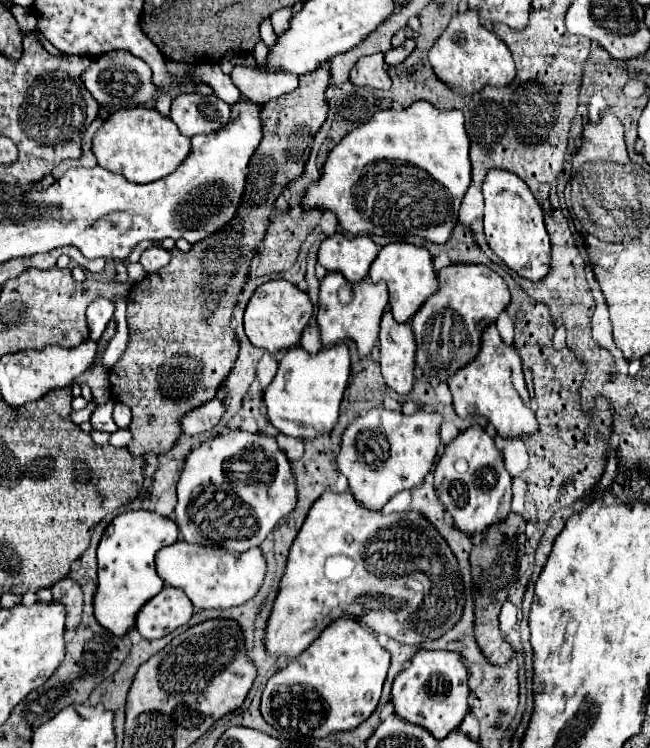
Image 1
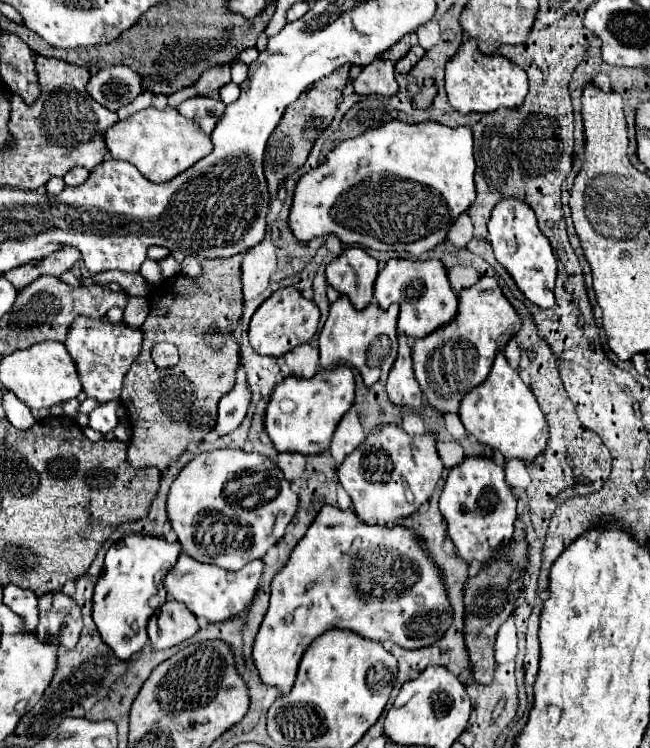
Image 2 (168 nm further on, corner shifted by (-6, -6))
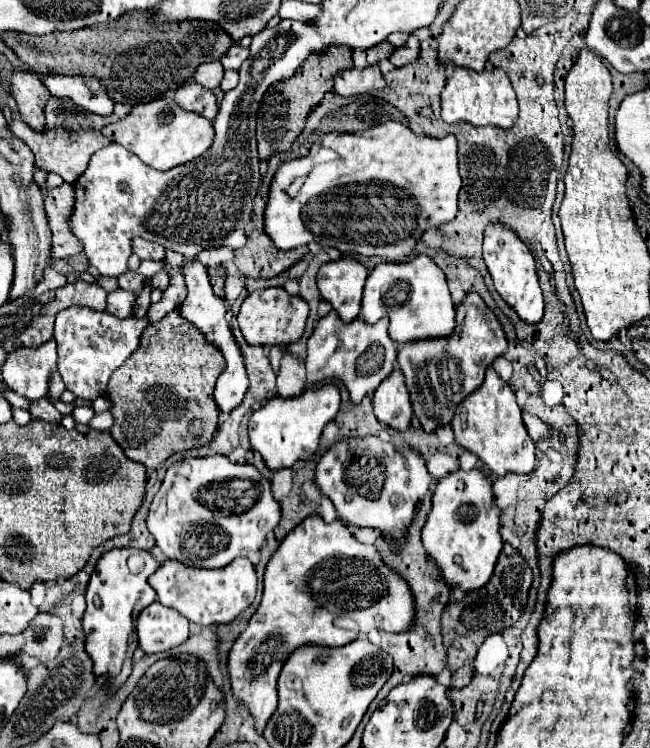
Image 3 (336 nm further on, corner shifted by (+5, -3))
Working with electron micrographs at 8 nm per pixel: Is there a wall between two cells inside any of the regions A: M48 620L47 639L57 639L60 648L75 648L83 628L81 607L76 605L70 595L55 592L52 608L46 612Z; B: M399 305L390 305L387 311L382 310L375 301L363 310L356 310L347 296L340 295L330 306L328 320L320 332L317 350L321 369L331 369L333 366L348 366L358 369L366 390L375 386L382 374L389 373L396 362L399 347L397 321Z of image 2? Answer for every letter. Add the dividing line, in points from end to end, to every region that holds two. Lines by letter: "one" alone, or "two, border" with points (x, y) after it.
A: one
B: one

